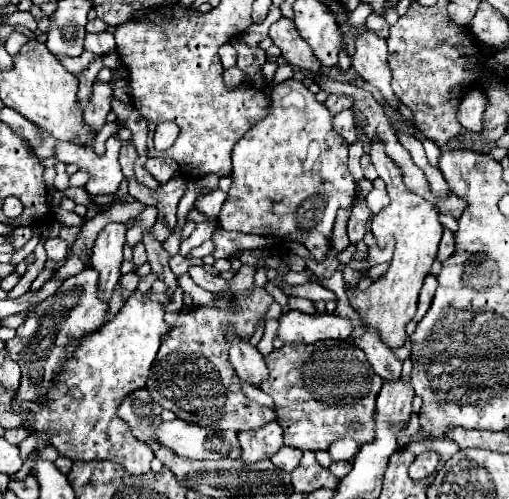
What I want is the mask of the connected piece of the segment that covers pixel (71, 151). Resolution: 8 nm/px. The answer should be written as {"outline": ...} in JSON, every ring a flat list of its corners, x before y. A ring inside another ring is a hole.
{"outline":[[114,135,108,137,104,155,96,155,92,147,78,147,68,141,56,141,56,159,62,163,72,163,78,169,86,169,90,175,88,179,90,193,114,195,124,179,118,163,120,147,122,143]]}

